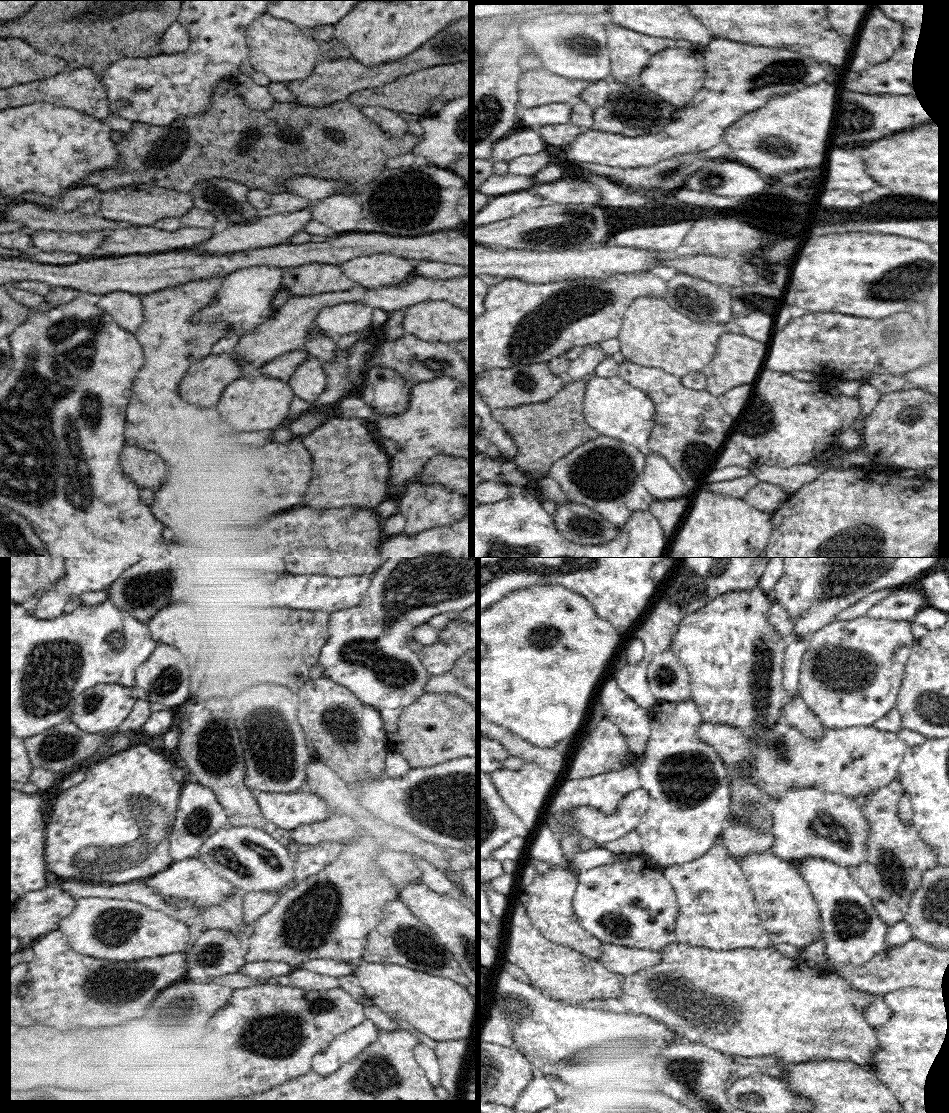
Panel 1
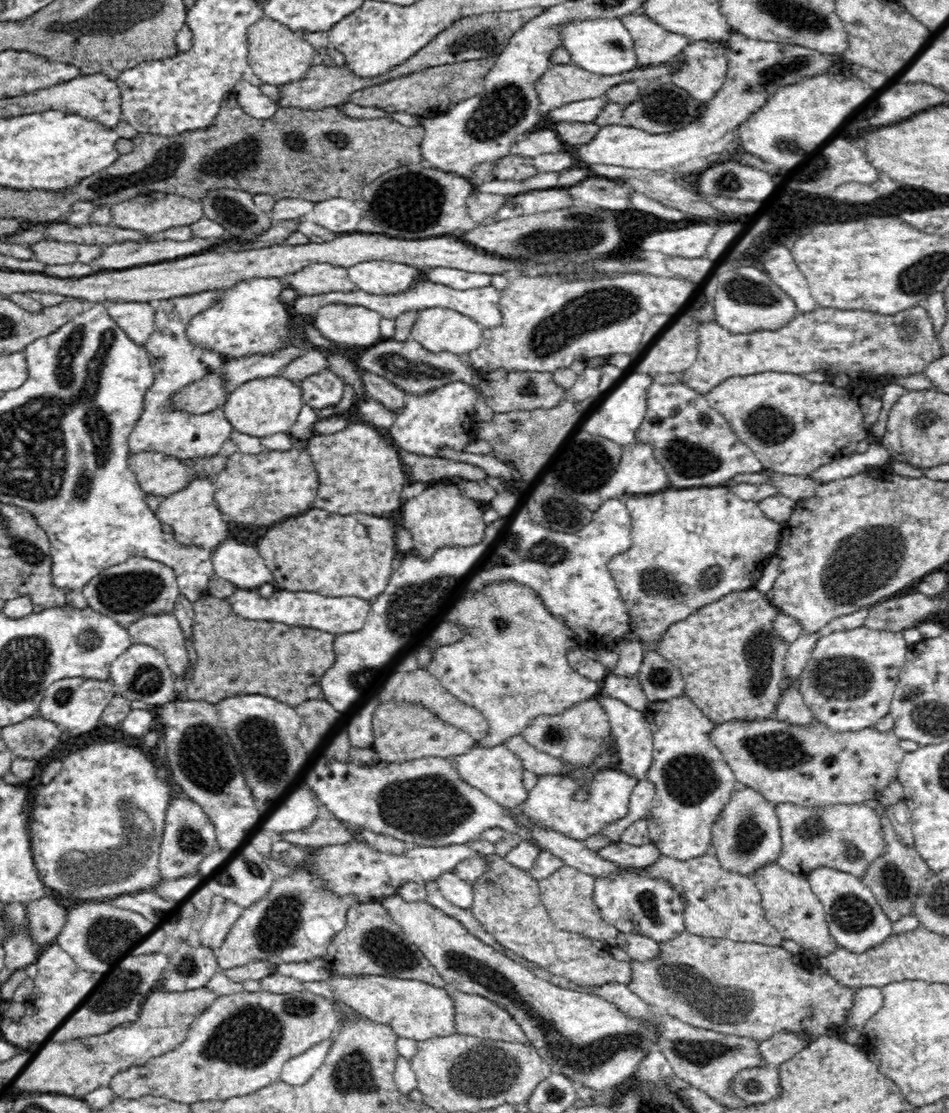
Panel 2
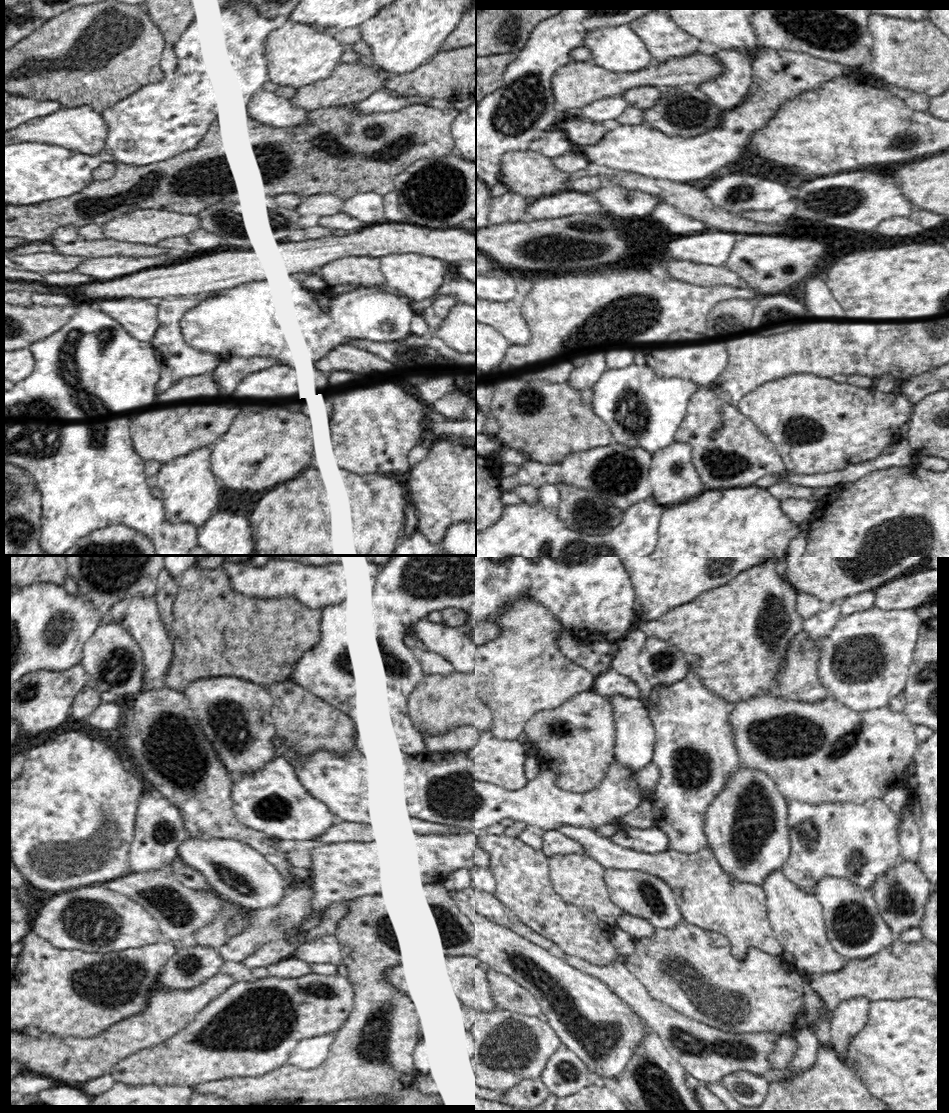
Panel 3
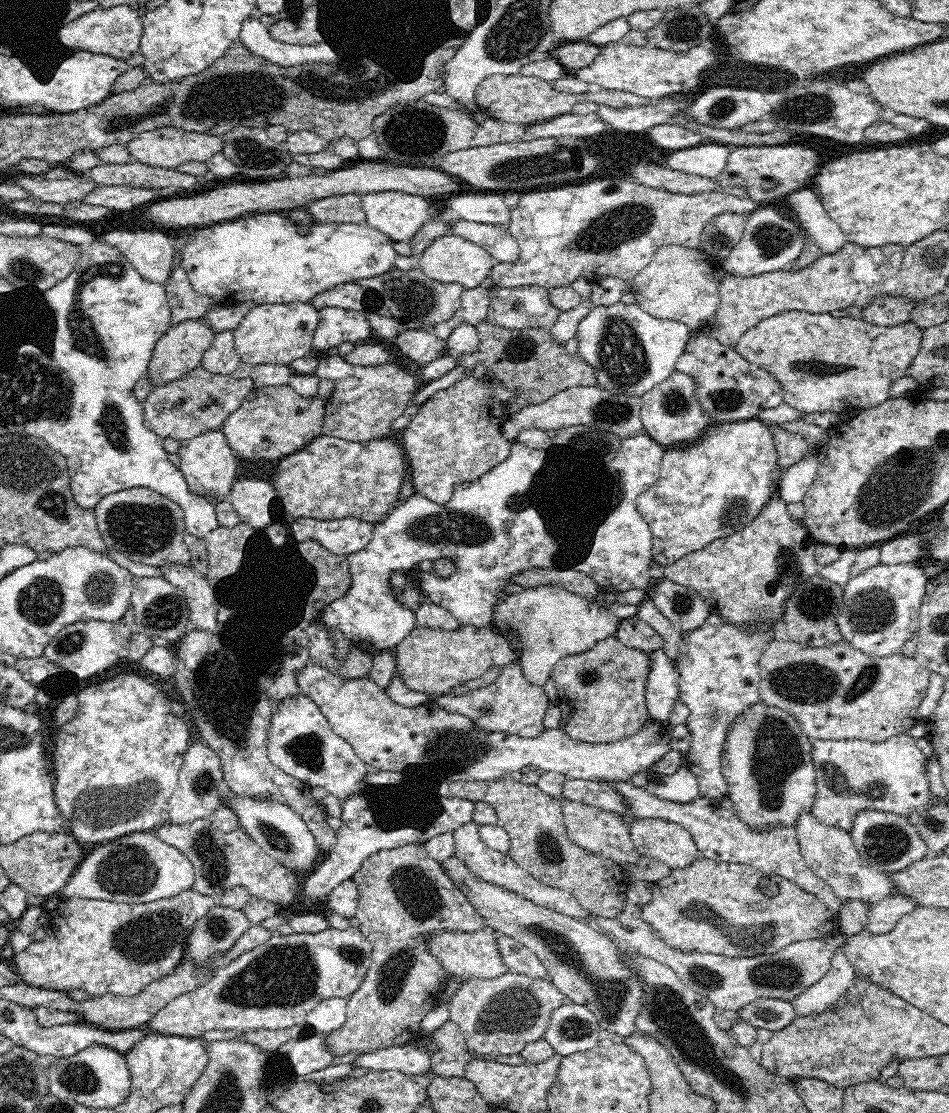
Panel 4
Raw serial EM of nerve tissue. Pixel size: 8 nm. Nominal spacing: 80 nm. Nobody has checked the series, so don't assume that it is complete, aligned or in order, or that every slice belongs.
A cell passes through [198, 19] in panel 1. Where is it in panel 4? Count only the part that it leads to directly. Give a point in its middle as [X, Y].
[200, 23]

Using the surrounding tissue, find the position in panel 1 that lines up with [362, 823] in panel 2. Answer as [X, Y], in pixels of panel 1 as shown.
[394, 821]

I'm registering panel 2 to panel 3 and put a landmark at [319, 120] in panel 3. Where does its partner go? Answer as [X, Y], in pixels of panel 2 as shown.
[293, 123]

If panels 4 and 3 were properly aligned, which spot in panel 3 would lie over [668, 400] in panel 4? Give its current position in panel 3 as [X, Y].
[674, 465]

